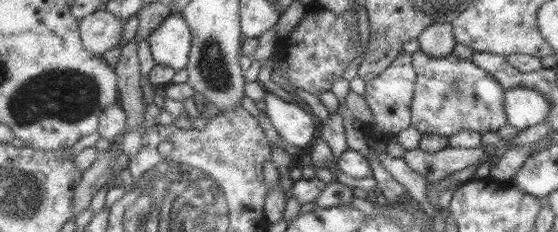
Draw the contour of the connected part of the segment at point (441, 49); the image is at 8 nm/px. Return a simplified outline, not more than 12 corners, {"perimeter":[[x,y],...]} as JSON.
{"perimeter":[[451,23],[427,25],[417,48],[447,56],[456,45]]}

